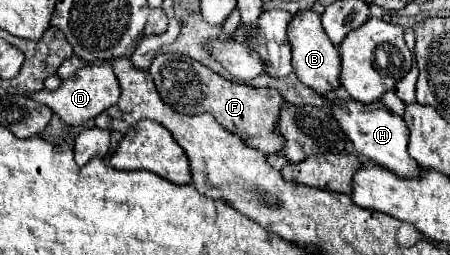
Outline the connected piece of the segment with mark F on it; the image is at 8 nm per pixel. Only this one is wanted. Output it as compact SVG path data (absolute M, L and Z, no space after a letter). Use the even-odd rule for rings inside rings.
M157 54L149 74L153 76L155 88L161 100L179 114L213 114L213 118L229 132L241 136L247 144L261 150L263 154L279 154L285 146L283 136L277 132L279 112L285 104L283 96L271 88L251 88L245 84L229 82L215 74L201 62L181 54Z

